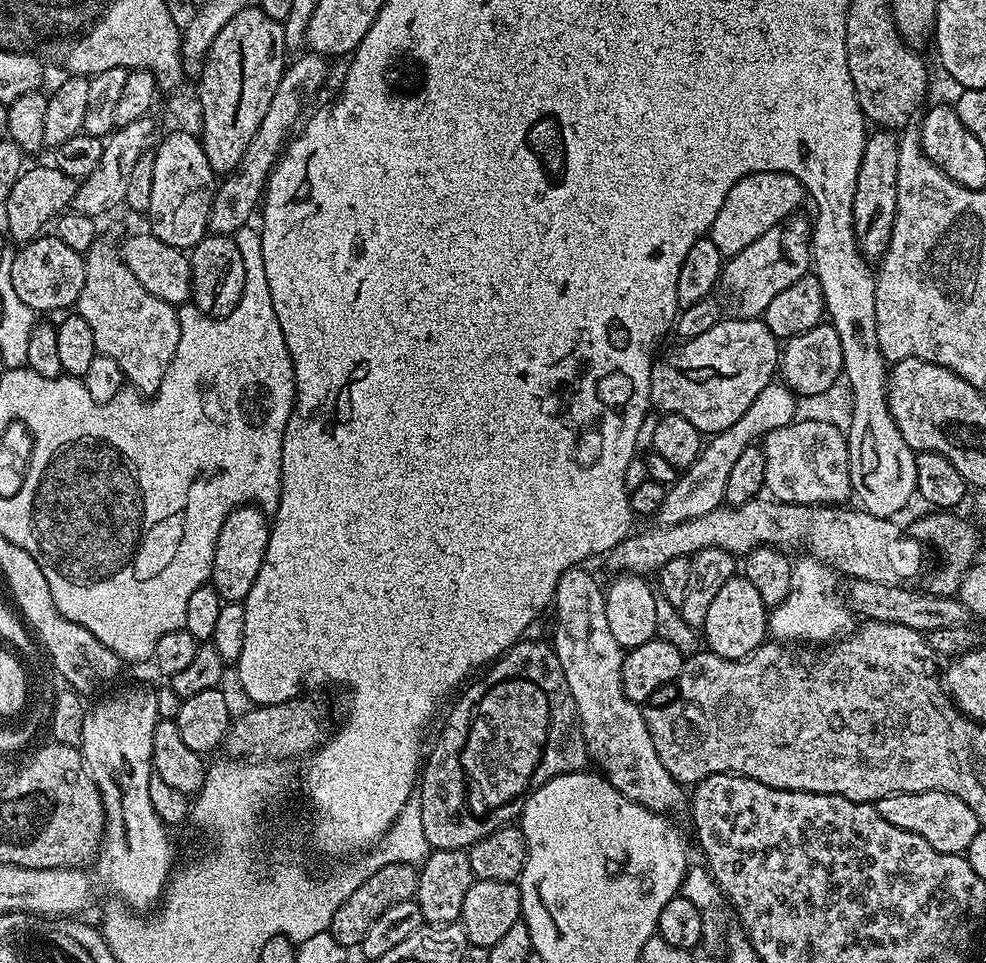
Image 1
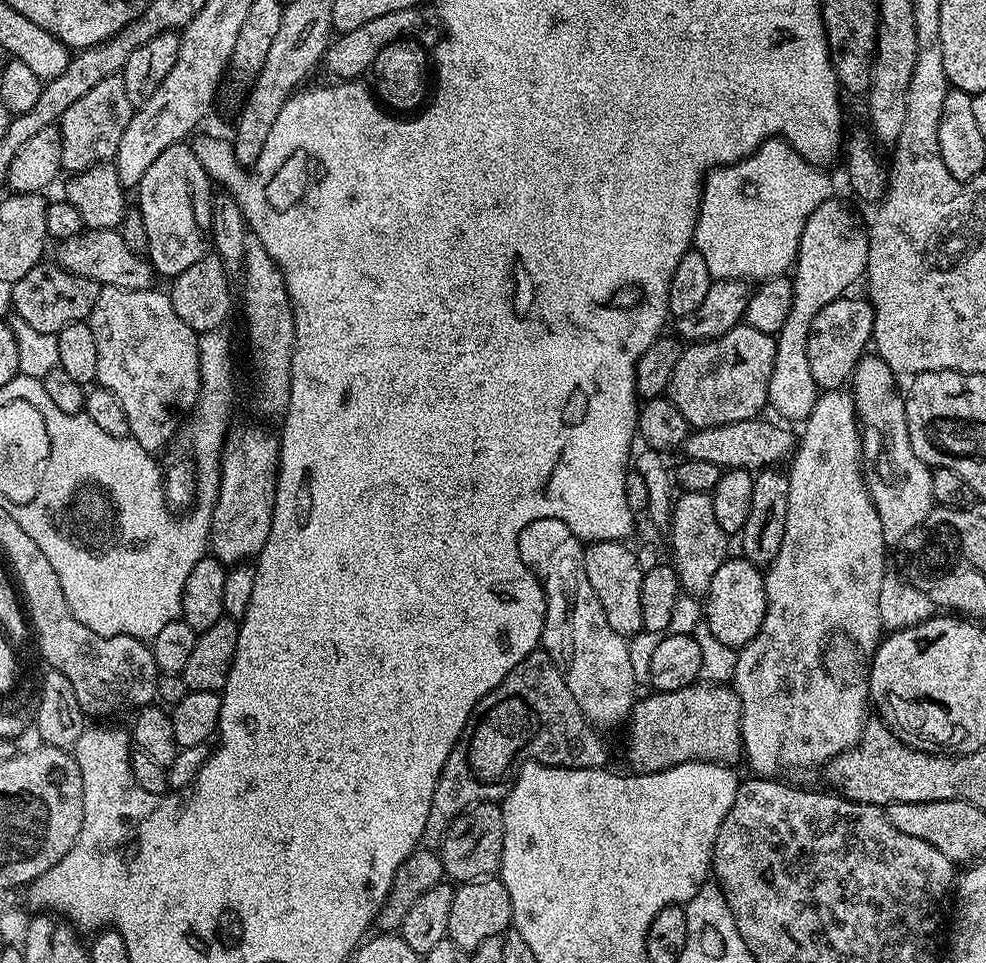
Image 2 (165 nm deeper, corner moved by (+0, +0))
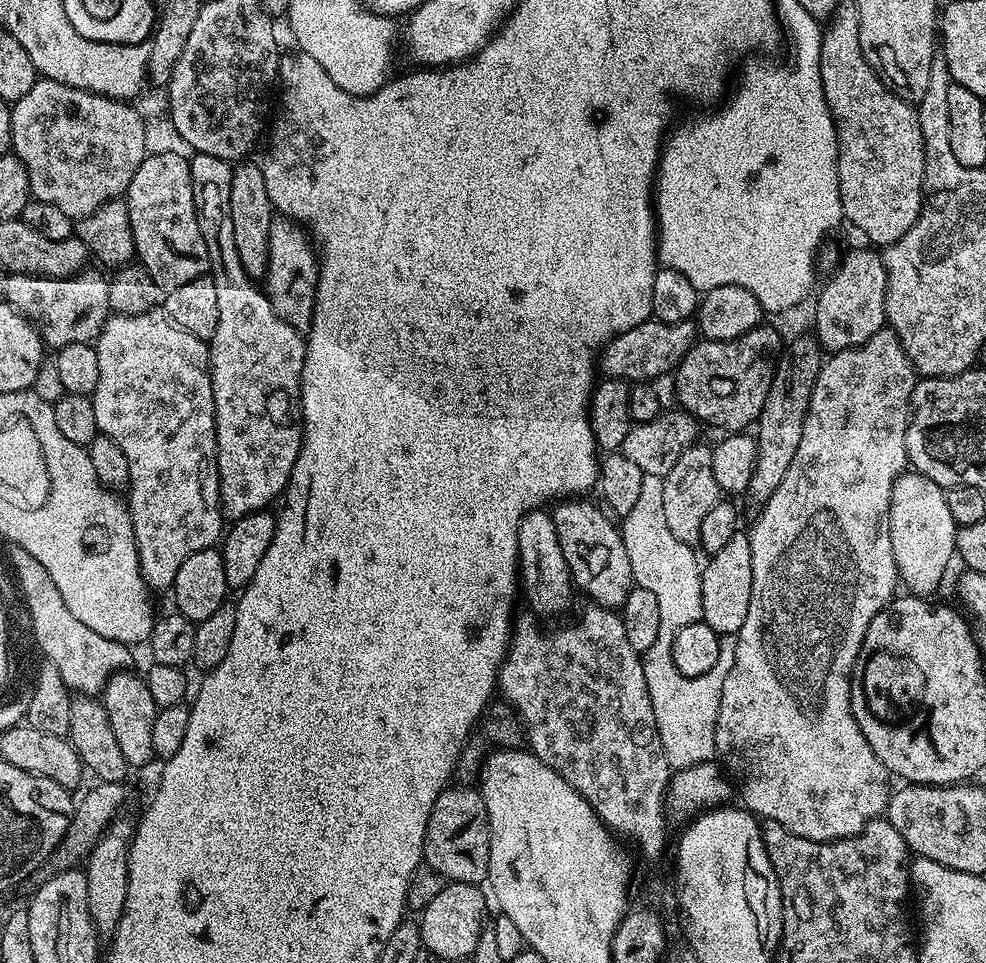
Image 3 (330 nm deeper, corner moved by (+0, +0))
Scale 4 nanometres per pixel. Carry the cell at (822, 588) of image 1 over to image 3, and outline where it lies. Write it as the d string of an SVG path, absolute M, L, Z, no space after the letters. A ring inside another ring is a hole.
M887 326L878 329L865 344L859 344L857 348L847 348L841 352L831 353L831 355L825 359L823 366L820 368L818 378L814 382L813 392L810 394L808 412L805 414L805 424L802 426L802 440L798 445L797 454L795 454L793 462L790 463L789 472L782 480L782 484L774 490L769 500L759 509L760 517L753 522L752 528L750 527L750 535L748 538L750 542L750 558L752 559L750 610L746 610L746 622L742 622L740 631L735 633L734 636L734 640L736 640L736 653L732 656L732 665L729 666L728 673L723 673L722 676L722 698L720 699L718 718L716 719L716 754L722 761L727 775L734 781L734 788L738 793L738 800L739 796L741 800L739 800L739 803L743 805L747 811L751 812L752 815L757 818L778 822L782 826L786 826L786 830L790 830L795 836L801 836L807 840L844 840L848 836L857 836L870 821L883 817L888 806L888 797L890 795L888 780L890 781L890 773L888 769L885 768L883 762L876 757L874 750L870 750L870 742L866 742L862 730L858 730L858 722L854 722L854 714L852 713L852 668L856 664L858 650L864 644L864 635L870 626L870 622L874 618L874 614L881 612L885 606L894 599L894 593L897 591L895 588L898 588L894 550L890 546L890 494L892 493L892 487L894 486L896 477L901 476L909 467L906 434L908 433L908 421L912 415L912 391L914 390L917 379L918 373L916 369L913 368L910 358L902 350L902 342L898 338L898 334L894 329Z

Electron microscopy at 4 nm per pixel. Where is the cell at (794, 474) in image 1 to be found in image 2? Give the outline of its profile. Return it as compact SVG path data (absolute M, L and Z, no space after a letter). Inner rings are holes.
M765 418L730 422L717 428L701 428L689 431L684 439L682 452L689 460L714 462L722 470L730 468L746 468L749 470L767 469L769 466L780 466L791 457L797 443L788 428L779 428Z

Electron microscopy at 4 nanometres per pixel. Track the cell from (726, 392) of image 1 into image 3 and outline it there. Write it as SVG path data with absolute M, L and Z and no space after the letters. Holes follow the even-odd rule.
M767 326L750 330L733 340L701 339L692 345L692 349L676 367L676 400L680 403L677 405L689 416L695 416L701 425L709 424L712 428L721 428L721 433L724 434L736 434L741 430L748 430L748 427L751 429L760 416L781 351L782 339L780 340L774 329Z

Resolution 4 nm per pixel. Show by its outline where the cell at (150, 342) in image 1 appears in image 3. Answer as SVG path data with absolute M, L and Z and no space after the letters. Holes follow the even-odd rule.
M163 311L134 314L133 316L109 315L104 322L104 329L94 341L98 354L98 386L92 391L92 405L96 419L96 431L101 436L118 442L118 450L126 454L128 467L128 483L126 485L126 503L128 512L132 515L132 533L136 539L136 549L140 559L140 575L144 577L145 585L149 589L171 589L174 578L178 574L178 566L190 558L190 554L198 554L198 550L213 547L221 539L222 529L226 521L220 510L220 475L216 461L216 411L214 410L214 394L212 393L212 379L208 365L208 345L205 341L194 338L194 334L186 334L176 324L172 323Z

